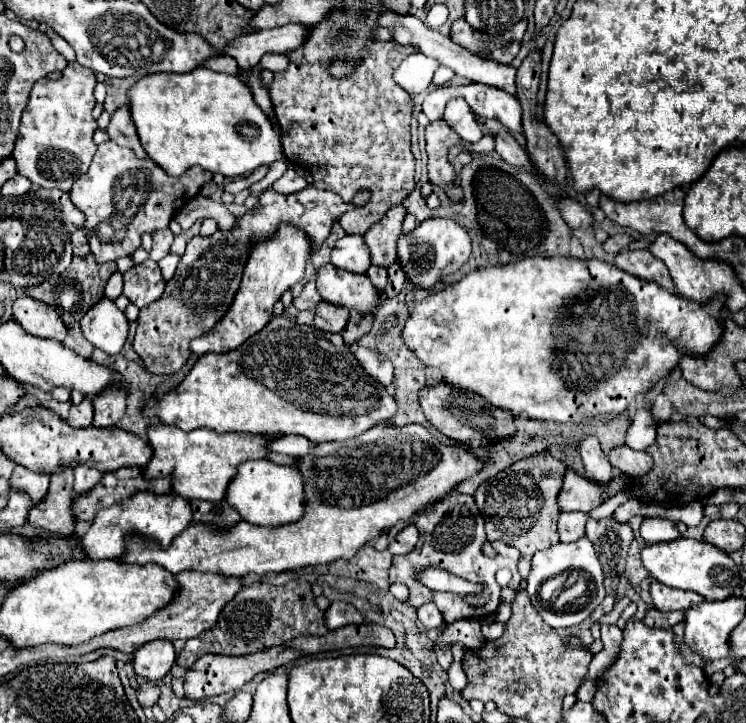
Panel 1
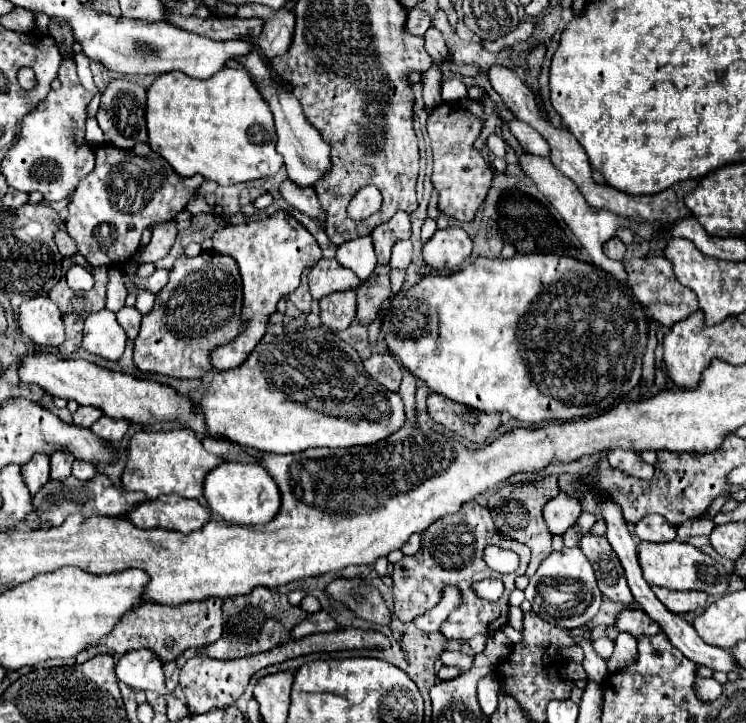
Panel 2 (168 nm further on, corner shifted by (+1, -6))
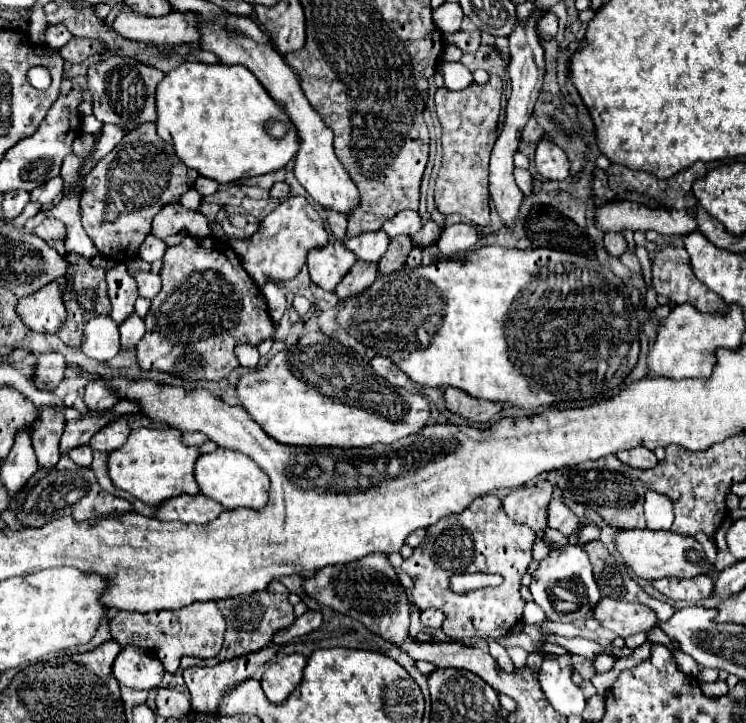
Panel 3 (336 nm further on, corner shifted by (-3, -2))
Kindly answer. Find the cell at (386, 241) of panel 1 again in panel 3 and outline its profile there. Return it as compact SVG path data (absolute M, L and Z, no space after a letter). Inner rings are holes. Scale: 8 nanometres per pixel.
M403 210L399 214L395 214L391 220L387 220L383 224L383 230L387 232L389 238L395 238L399 234L407 234L413 236L419 228L421 228L421 216L415 210Z

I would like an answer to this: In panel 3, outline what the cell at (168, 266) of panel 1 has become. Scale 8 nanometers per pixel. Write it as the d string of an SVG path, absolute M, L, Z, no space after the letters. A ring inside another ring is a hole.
M139 272L135 276L137 284L139 284L139 296L143 298L149 298L153 300L155 294L159 294L161 290L161 278L157 274L151 274L151 272Z

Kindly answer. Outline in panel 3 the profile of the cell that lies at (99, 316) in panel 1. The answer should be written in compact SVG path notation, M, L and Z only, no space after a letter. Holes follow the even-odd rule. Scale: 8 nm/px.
M95 316L85 326L81 350L93 360L111 360L119 352L119 326L109 316Z

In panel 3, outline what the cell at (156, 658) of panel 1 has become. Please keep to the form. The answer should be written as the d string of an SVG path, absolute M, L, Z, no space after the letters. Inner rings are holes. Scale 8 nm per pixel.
M123 646L113 662L115 680L121 686L133 690L153 690L159 688L163 680L163 664L149 650L139 650L135 646Z

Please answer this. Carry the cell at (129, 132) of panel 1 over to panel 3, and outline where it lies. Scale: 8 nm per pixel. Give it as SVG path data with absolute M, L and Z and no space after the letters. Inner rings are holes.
M119 54L91 64L87 70L87 90L93 96L93 116L103 124L125 124L127 130L143 122L155 122L155 88L161 78L161 70Z

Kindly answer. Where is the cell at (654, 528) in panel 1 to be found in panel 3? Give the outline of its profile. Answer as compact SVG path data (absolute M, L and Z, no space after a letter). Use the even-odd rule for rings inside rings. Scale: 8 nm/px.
M649 490L645 494L645 518L649 530L669 530L673 524L673 502L669 496Z

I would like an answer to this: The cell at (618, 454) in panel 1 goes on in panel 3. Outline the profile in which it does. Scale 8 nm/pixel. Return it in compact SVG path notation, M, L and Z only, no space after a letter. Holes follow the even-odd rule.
M633 448L633 450L625 450L625 452L619 452L617 458L625 464L629 464L631 468L637 468L637 470L649 470L657 464L657 458L651 450L647 448Z

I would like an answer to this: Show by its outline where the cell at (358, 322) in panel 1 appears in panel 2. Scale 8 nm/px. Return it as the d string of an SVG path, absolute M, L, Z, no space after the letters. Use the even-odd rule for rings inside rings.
M377 266L371 278L357 290L357 322L369 326L387 298L391 298L389 266Z

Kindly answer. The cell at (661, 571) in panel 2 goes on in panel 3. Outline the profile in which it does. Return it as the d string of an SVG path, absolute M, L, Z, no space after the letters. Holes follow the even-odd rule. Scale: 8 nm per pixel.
M621 530L615 536L615 550L623 556L625 564L635 572L635 576L643 578L643 580L659 580L659 578L693 578L697 574L707 574L715 568L711 568L711 564L705 558L703 546L691 538L691 536L683 536L683 534L675 534L675 532L665 532L665 530Z

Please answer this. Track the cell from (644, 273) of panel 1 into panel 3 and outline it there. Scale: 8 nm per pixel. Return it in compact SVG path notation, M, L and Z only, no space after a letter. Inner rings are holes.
M663 248L663 250L659 250L655 260L653 260L651 274L653 274L651 276L651 286L655 288L655 292L659 296L665 296L669 302L673 302L673 304L685 304L687 302L687 304L693 304L699 312L725 314L727 302L723 298L719 298L715 292L711 292L703 282L697 280L685 248Z

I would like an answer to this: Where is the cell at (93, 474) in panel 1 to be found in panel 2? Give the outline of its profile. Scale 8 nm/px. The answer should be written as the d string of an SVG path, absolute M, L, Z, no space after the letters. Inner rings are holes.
M75 460L73 462L73 474L77 480L85 482L85 480L91 480L95 474L97 474L97 468L95 466L89 466L89 462L79 462Z

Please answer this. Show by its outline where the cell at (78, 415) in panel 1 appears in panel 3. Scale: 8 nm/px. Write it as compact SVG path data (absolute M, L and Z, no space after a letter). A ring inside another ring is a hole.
M93 380L85 386L85 404L89 410L95 412L105 412L111 410L117 402L119 402L119 394L117 390L113 390L109 384L105 384L103 380Z

